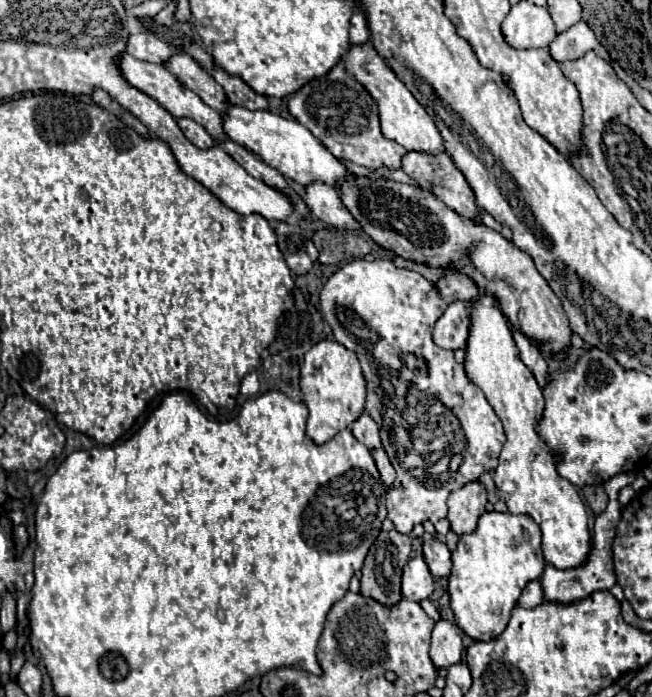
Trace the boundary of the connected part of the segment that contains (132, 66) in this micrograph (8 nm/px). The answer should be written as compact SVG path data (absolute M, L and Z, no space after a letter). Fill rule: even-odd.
M126 51L120 53L120 71L122 71L122 77L132 85L136 87L138 91L146 93L148 97L156 99L172 117L180 119L180 117L188 117L188 119L194 119L196 123L200 123L216 141L224 139L224 131L222 131L222 119L220 115L210 109L200 97L194 97L194 93L190 93L188 89L182 89L182 85L178 85L178 79L166 71L164 65L156 65L156 63L148 63L148 61L140 61L140 59L134 59L132 55L128 55Z

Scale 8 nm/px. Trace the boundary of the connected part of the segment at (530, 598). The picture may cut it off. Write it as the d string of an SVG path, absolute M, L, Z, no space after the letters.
M532 581L530 585L526 585L526 589L522 591L520 599L518 599L518 605L522 609L534 609L542 603L542 587L540 587L540 581Z

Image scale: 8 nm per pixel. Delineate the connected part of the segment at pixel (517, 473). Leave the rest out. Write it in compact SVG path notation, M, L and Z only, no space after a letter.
M448 267L448 275L440 279L436 287L445 302L472 301L472 327L464 369L468 377L484 391L488 403L504 425L506 443L500 453L500 465L494 471L498 497L506 501L510 513L530 515L540 525L542 553L548 565L556 569L576 569L584 565L592 551L588 513L574 485L558 475L550 449L534 431L536 421L544 409L542 389L538 387L534 375L520 361L498 301L478 289L470 277L456 273L452 267Z

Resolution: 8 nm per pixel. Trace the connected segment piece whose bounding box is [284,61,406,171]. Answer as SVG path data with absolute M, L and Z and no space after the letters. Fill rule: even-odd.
M340 61L330 73L324 77L312 79L304 87L300 87L290 97L284 97L288 111L336 157L348 159L352 163L364 165L368 169L402 169L402 157L406 149L402 145L384 139L380 133L378 121L378 105L372 95L358 83L348 71L344 61Z

